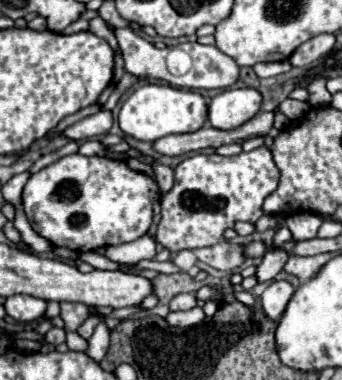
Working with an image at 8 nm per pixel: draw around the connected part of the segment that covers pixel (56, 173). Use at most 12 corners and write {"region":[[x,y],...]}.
{"region":[[82,154],[32,174],[32,228],[98,250],[144,236],[160,186]]}

